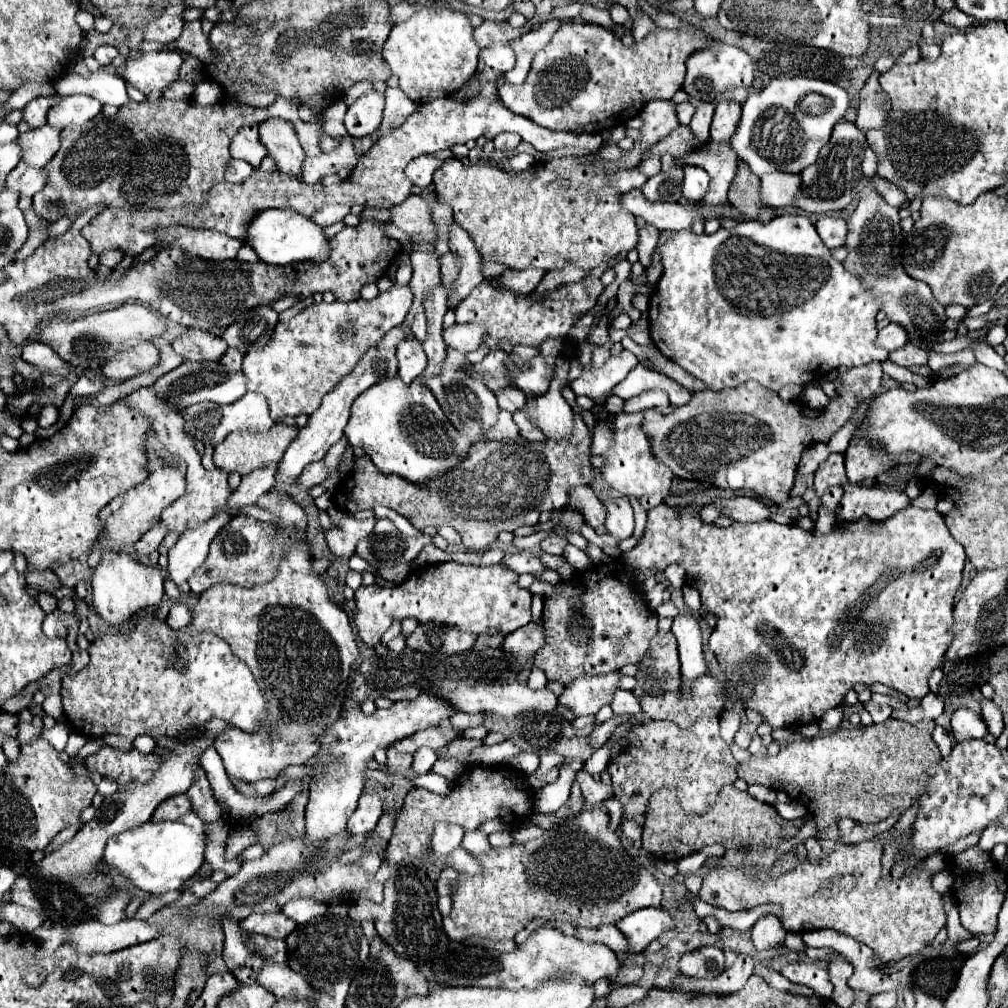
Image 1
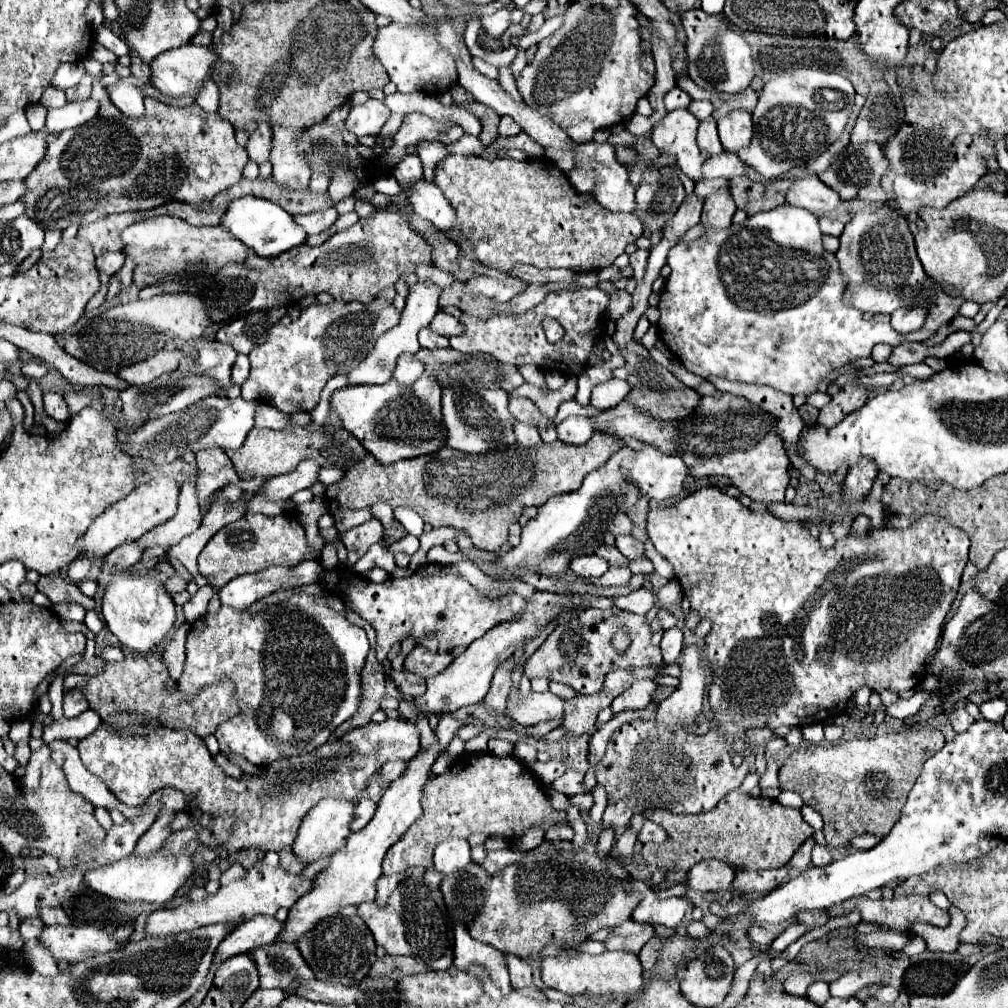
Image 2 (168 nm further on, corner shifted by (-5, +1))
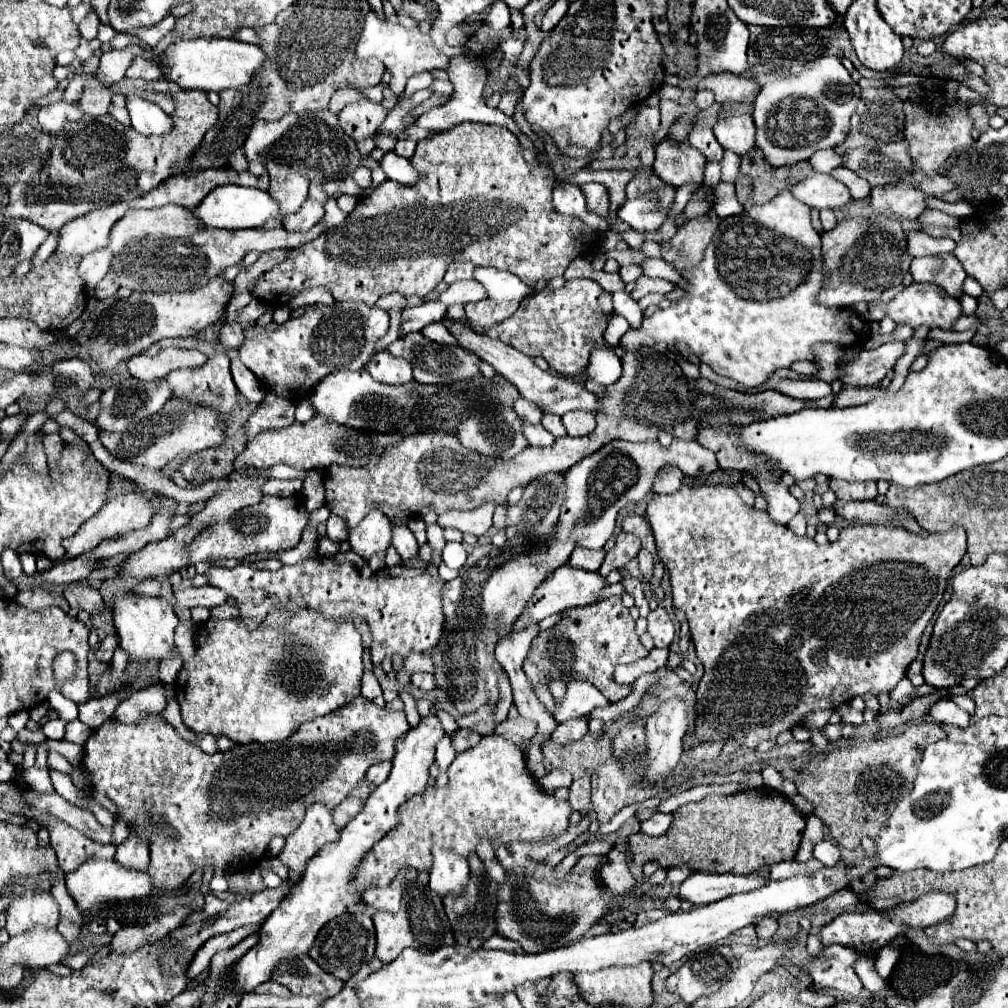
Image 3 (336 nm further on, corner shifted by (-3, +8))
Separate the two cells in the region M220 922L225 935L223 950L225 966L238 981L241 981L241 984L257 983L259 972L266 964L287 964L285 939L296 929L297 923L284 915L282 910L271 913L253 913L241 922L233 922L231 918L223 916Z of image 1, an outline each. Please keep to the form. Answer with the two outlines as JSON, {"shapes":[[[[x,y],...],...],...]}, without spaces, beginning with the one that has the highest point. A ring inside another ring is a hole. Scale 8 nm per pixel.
{"shapes":[[[[282,910],[271,913],[253,913],[239,922],[243,934],[257,934],[285,940],[296,929],[297,923]]],[[[223,916],[220,922],[225,935],[225,966],[241,984],[257,983],[259,972],[266,964],[287,964],[285,940],[243,934],[239,922],[233,922],[227,916]]]]}

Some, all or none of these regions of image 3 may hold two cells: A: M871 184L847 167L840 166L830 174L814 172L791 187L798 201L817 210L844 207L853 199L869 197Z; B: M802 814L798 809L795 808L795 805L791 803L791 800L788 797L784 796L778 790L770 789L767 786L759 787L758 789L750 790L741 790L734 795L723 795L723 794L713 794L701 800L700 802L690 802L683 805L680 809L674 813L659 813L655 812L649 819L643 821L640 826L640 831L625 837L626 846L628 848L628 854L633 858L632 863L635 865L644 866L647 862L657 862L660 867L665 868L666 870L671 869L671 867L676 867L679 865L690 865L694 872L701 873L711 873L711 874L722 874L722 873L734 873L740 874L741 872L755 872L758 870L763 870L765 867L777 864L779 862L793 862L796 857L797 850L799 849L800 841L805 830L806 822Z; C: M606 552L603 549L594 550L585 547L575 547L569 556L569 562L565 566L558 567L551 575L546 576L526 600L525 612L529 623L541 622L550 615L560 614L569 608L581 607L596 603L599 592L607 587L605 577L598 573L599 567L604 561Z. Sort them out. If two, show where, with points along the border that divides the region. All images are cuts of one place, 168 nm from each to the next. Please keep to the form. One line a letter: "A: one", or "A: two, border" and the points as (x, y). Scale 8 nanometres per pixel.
A: two, border (830, 173), (846, 187), (850, 195)
B: two, border (674, 813), (668, 829), (662, 834), (652, 836), (641, 832)
C: two, border (568, 564), (583, 569), (597, 572)

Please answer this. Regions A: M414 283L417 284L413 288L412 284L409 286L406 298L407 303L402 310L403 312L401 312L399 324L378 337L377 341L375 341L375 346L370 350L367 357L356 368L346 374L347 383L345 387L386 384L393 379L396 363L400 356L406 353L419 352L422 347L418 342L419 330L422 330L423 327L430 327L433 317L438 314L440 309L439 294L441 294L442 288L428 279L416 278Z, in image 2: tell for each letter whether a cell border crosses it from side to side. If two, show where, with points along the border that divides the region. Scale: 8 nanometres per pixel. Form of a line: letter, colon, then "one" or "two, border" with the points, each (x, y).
A: one

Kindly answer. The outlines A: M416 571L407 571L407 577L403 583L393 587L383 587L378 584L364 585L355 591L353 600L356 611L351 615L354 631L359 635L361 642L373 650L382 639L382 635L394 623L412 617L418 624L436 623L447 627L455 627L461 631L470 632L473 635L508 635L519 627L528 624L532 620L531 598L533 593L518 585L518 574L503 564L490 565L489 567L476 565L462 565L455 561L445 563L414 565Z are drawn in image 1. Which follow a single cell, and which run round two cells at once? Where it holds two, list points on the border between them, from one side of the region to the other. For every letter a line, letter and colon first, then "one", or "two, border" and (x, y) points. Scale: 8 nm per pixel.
A: one

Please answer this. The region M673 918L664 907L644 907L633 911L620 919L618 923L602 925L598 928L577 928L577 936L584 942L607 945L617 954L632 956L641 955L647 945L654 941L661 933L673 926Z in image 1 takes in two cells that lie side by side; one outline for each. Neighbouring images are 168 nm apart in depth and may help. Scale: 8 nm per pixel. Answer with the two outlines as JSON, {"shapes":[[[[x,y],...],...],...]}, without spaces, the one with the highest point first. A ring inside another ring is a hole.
{"shapes":[[[[644,907],[620,919],[615,925],[629,940],[632,956],[641,955],[647,945],[673,926],[673,918],[664,907]]],[[[615,924],[602,925],[598,928],[577,928],[577,936],[584,942],[607,945],[617,954],[631,954],[629,940]]]]}

